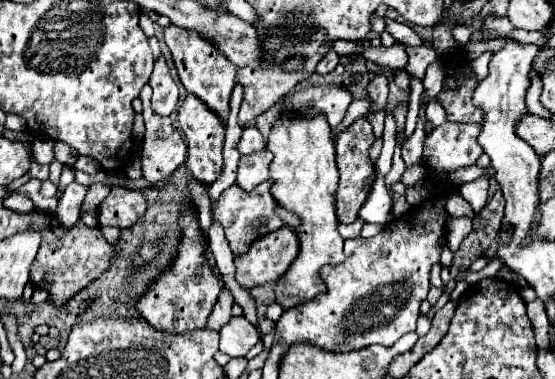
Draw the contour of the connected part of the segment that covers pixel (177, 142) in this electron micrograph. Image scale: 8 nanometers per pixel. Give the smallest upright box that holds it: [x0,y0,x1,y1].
[140,85,186,183]

